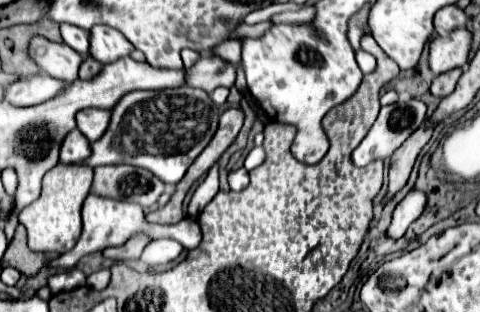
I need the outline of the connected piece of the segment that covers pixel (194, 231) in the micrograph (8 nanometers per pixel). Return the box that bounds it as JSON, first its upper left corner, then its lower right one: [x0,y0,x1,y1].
[154,216,202,250]

